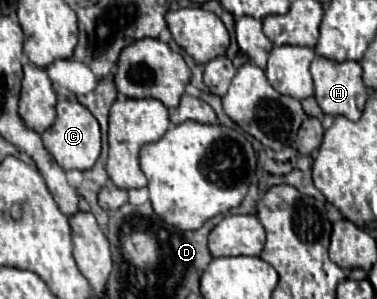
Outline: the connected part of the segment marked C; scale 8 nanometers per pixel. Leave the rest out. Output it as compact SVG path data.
M60 99L56 105L56 111L58 111L56 123L42 133L44 147L64 171L90 169L100 155L100 125L96 117L76 99Z

